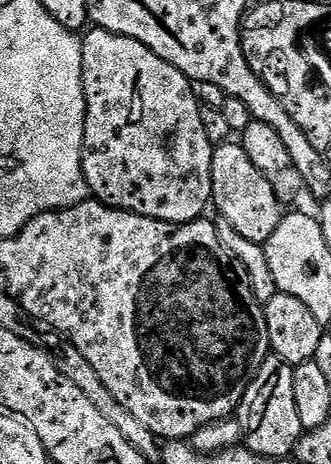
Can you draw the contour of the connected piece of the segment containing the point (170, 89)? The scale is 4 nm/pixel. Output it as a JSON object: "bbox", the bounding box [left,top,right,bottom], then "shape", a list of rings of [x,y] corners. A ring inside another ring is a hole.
{"bbox":[81,27,215,223],"shape":[[[102,27],[87,30],[81,36],[82,40],[82,88],[86,102],[86,120],[84,121],[84,141],[82,142],[82,168],[86,178],[86,190],[100,203],[115,207],[121,211],[131,211],[144,217],[159,219],[165,223],[190,223],[193,219],[203,218],[207,214],[206,206],[211,206],[212,193],[212,157],[215,144],[208,141],[204,134],[204,125],[200,122],[200,104],[194,96],[194,84],[187,75],[180,73],[168,61],[164,61],[152,49],[148,49],[140,41],[132,37],[117,35]]]}

